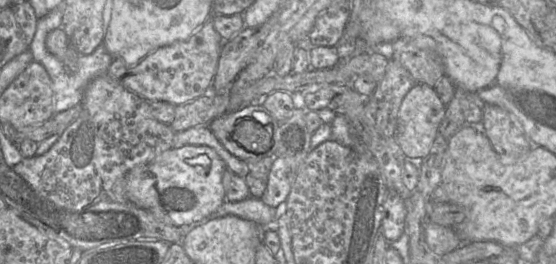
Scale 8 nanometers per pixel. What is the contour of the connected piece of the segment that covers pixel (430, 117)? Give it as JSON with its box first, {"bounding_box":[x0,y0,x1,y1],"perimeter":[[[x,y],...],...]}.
{"bounding_box":[396,84,446,160],"perimeter":[[[415,84],[404,97],[397,116],[396,140],[407,160],[424,159],[438,134],[445,115],[446,105],[440,100],[435,89],[426,84]]]}

